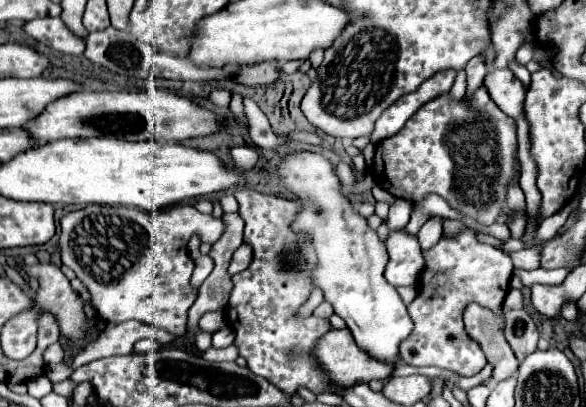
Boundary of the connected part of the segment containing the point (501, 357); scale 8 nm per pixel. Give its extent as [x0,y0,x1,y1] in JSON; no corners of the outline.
[463,304,517,382]

